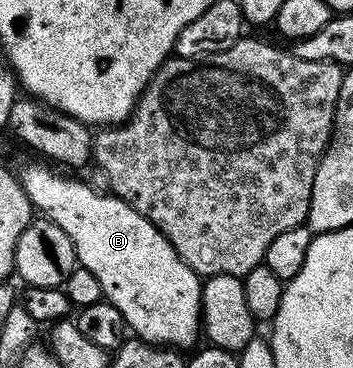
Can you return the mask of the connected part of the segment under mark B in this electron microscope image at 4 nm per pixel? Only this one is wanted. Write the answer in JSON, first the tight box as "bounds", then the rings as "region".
{"bounds":[20,161,203,349],"region":[[[34,161],[20,171],[22,188],[28,193],[30,204],[39,216],[45,217],[64,229],[75,247],[77,262],[93,273],[100,281],[105,302],[116,305],[124,317],[127,328],[145,343],[153,343],[171,349],[193,348],[202,331],[202,284],[203,280],[172,249],[172,245],[136,209],[113,193],[101,195],[78,179],[69,179],[58,169],[51,169],[45,162]]]}

